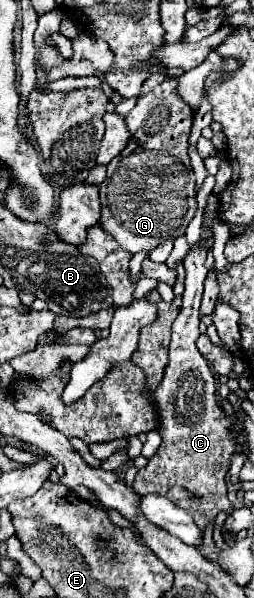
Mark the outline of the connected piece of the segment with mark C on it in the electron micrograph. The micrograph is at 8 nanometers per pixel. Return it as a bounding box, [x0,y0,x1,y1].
[133,195,235,529]

